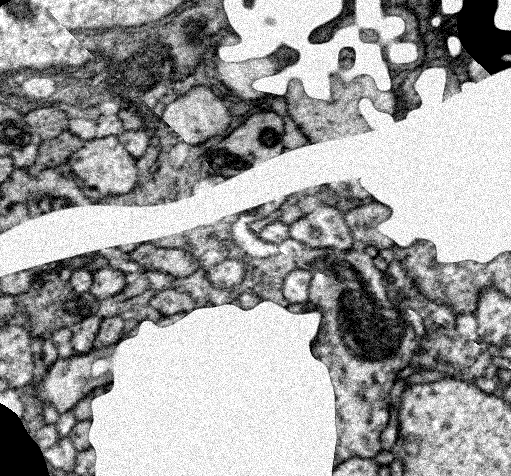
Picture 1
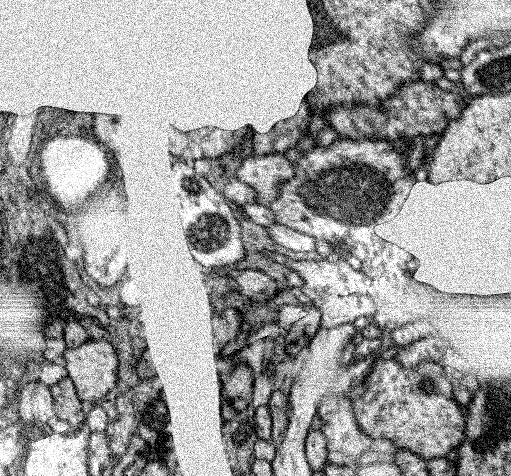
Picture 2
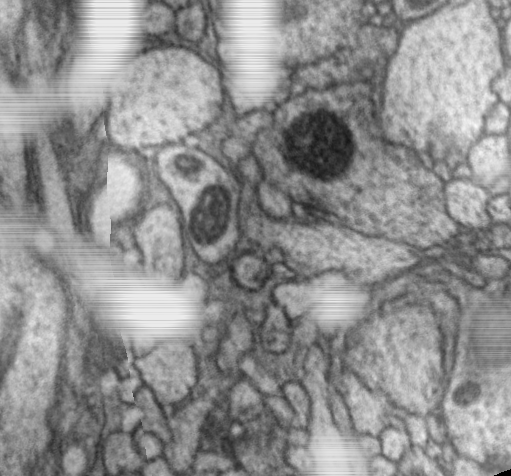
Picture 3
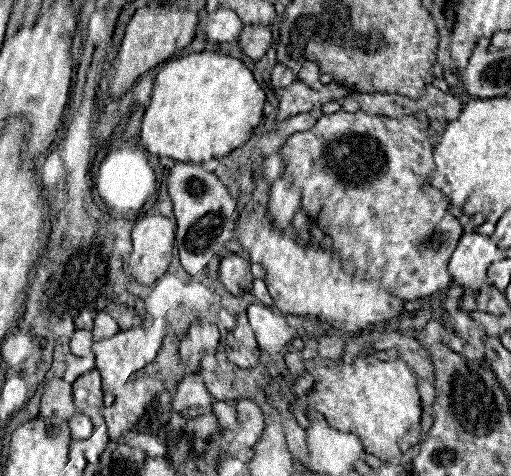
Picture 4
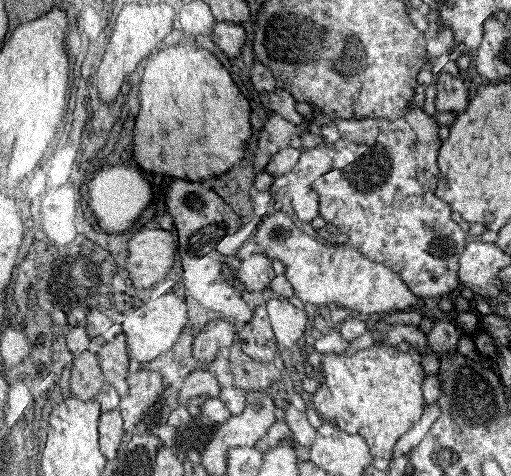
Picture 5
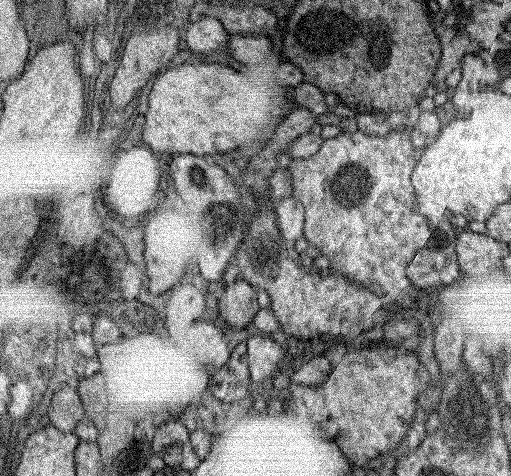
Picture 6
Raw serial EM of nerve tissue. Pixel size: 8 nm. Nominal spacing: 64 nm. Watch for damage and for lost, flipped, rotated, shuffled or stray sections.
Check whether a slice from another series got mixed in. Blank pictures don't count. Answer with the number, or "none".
none

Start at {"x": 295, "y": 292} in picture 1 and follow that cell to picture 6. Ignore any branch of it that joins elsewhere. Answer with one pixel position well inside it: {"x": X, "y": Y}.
{"x": 291, "y": 216}

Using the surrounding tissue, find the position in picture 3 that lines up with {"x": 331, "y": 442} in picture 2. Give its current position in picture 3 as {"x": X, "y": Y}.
{"x": 353, "y": 411}

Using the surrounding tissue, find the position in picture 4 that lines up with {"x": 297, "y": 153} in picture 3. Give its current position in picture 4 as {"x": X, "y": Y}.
{"x": 327, "y": 158}

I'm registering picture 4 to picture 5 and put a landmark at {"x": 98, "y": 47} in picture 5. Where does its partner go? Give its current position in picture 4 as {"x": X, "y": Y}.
{"x": 105, "y": 55}

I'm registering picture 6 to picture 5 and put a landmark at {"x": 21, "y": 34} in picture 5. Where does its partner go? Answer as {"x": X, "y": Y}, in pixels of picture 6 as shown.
{"x": 41, "y": 57}

